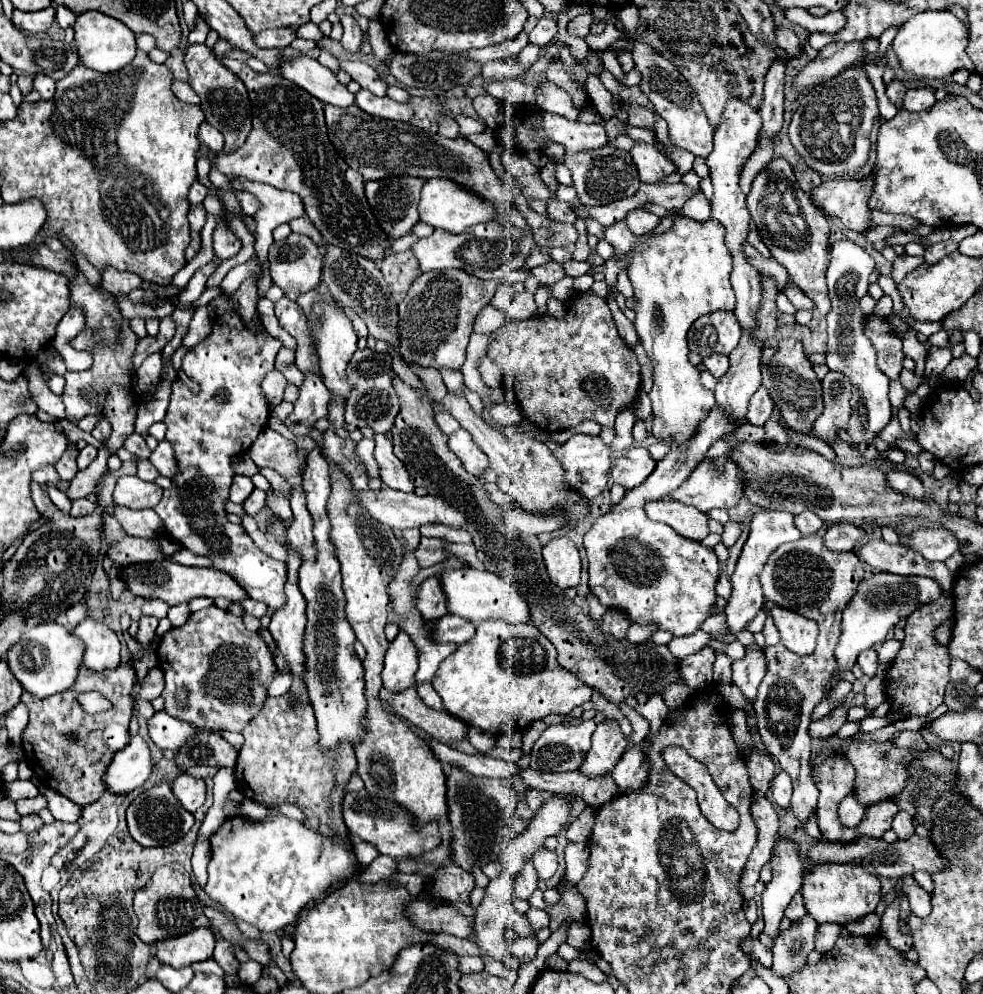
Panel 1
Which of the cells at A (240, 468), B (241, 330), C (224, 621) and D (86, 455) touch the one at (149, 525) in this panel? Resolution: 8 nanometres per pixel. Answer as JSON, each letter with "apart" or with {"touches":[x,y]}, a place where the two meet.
{"A":"apart","B":{"touches":[160,519]},"C":"apart","D":"apart"}

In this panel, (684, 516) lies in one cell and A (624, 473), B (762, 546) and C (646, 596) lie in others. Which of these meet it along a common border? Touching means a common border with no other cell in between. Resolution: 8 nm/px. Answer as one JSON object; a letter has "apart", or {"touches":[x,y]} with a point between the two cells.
{"A":"apart","B":"apart","C":{"touches":[665,523]}}

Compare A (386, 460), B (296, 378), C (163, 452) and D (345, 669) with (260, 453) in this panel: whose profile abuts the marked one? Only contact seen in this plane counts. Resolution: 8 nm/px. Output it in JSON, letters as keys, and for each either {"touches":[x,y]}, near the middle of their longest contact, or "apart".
{"A":"apart","B":"apart","C":"apart","D":{"touches":[301,471]}}

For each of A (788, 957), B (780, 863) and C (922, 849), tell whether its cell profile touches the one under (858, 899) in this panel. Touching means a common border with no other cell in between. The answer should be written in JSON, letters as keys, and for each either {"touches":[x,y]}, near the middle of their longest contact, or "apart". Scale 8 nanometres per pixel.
{"A":{"touches":[813,917]},"B":{"touches":[802,881]},"C":{"touches":[832,863]}}

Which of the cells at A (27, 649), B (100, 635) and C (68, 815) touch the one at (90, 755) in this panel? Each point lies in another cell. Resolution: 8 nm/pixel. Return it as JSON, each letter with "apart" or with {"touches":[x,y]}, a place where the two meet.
{"A":{"touches":[56,692]},"B":{"touches":[102,670]},"C":{"touches":[65,796]}}

